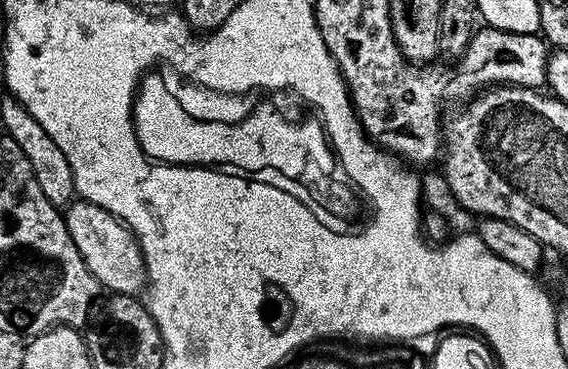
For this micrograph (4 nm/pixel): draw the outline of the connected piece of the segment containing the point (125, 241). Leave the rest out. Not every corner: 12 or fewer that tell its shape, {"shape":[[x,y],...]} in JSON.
{"shape":[[90,200],[63,212],[102,289],[137,296],[145,255],[133,229]]}

